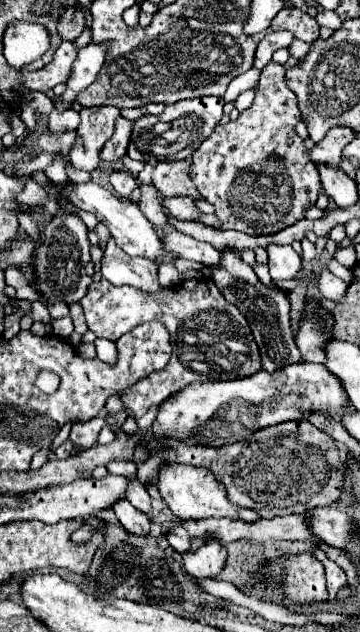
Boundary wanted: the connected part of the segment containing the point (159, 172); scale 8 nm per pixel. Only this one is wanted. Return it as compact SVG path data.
M159 161L151 173L151 183L161 197L185 195L191 199L203 199L189 179L191 161Z

